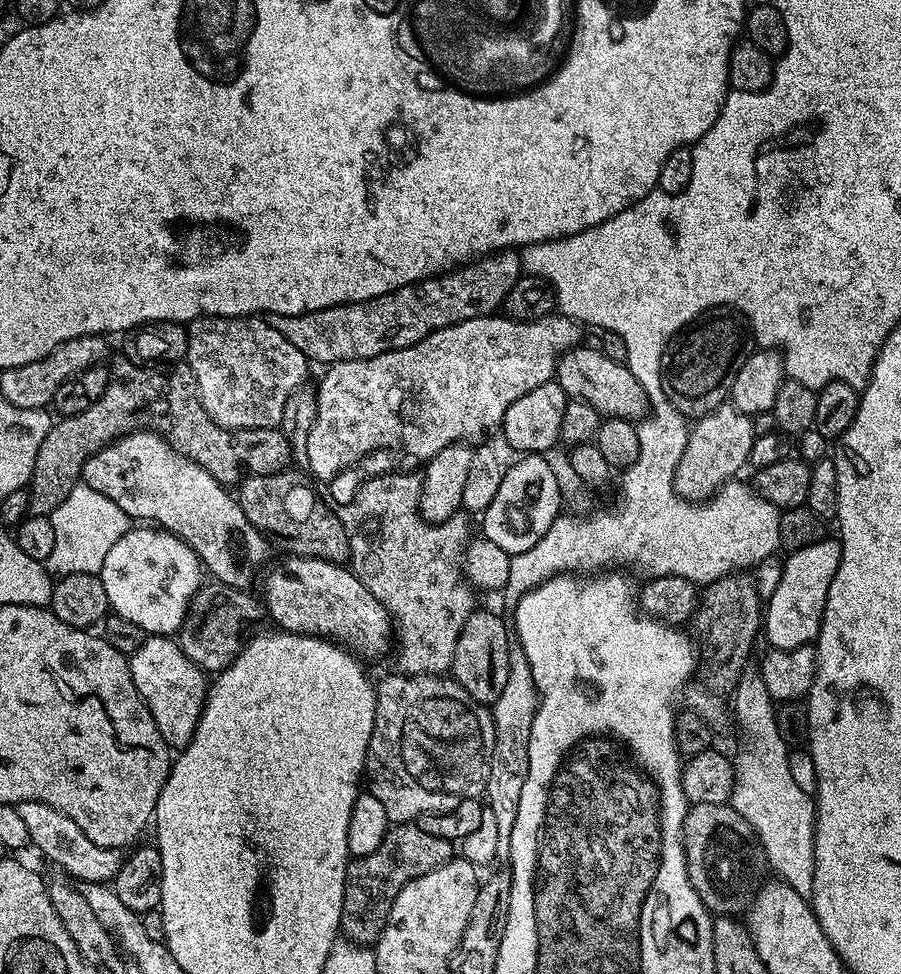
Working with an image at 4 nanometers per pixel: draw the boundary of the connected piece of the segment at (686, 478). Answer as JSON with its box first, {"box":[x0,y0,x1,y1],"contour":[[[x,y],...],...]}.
{"box":[674,402,756,501],"contour":[[[725,402],[691,425],[682,462],[678,462],[678,470],[674,474],[674,487],[682,499],[707,501],[726,481],[739,473],[736,471],[743,464],[749,463],[748,455],[752,442],[756,439],[752,419],[753,417],[739,412],[731,402]]]}

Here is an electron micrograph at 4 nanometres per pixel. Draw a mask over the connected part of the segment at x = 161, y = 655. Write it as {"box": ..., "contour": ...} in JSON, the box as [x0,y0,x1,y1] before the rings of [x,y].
{"box":[128,636,210,749],"contour":[[[148,636],[142,642],[142,646],[138,646],[138,650],[128,657],[128,665],[130,674],[134,678],[134,686],[144,700],[144,705],[150,710],[150,714],[154,718],[154,726],[158,726],[158,734],[162,734],[169,749],[185,748],[194,738],[194,730],[200,721],[204,702],[208,699],[210,680],[205,671],[183,653],[175,639],[167,636]]]}

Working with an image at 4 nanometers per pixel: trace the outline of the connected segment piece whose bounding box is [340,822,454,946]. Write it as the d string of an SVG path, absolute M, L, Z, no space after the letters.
M409 822L389 827L386 838L382 838L382 846L378 846L374 854L353 859L348 865L340 919L343 939L357 946L375 945L390 914L390 906L394 906L394 898L398 898L402 886L406 886L408 880L442 866L453 856L453 841L426 834L419 823Z

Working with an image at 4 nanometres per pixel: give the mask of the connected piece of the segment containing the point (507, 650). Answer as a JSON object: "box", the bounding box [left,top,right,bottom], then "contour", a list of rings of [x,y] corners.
{"box":[450,610,513,706],"contour":[[[477,610],[466,618],[462,634],[458,634],[458,646],[454,646],[454,658],[450,669],[451,679],[456,680],[470,694],[472,700],[491,706],[496,703],[498,694],[506,687],[506,678],[510,674],[510,654],[513,649],[508,645],[510,628],[496,612]]]}

